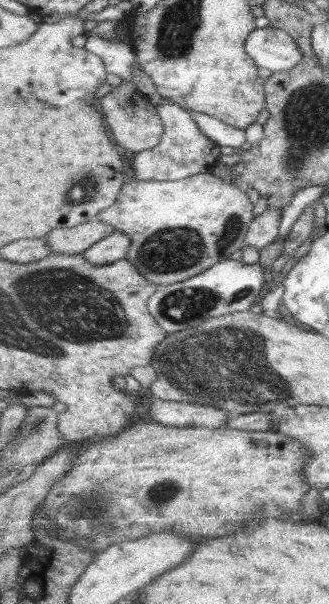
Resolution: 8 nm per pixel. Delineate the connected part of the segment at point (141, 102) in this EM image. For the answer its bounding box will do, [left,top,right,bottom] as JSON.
[100,81,166,155]

